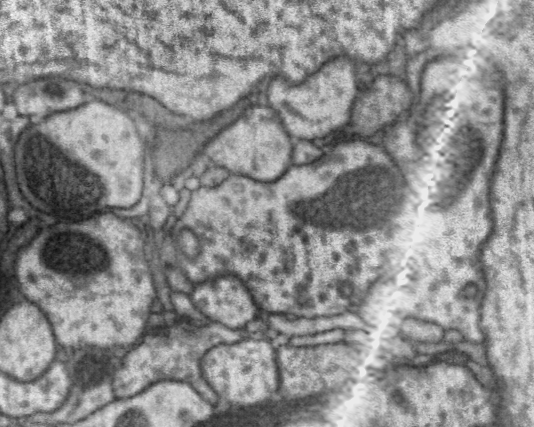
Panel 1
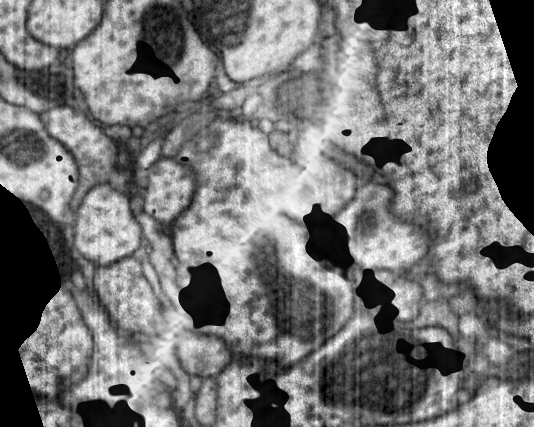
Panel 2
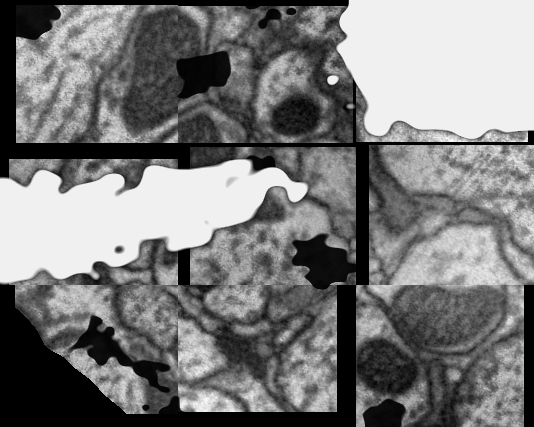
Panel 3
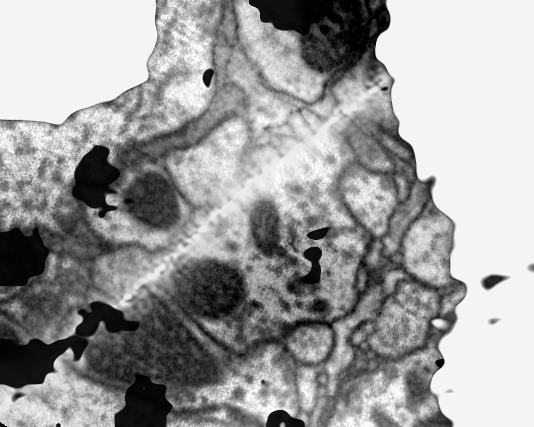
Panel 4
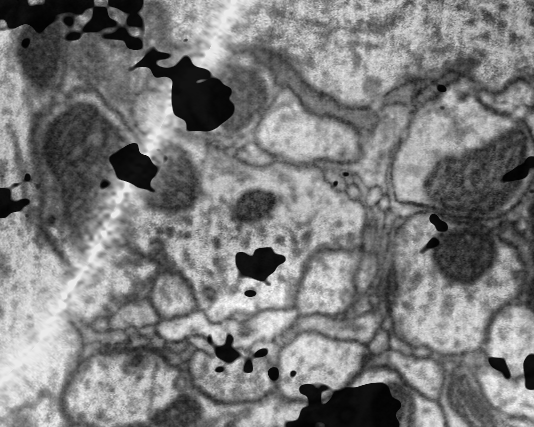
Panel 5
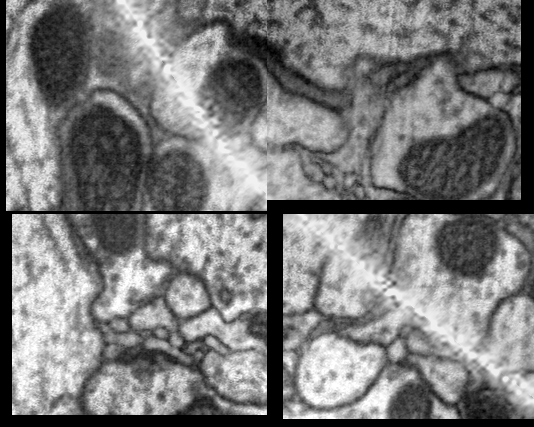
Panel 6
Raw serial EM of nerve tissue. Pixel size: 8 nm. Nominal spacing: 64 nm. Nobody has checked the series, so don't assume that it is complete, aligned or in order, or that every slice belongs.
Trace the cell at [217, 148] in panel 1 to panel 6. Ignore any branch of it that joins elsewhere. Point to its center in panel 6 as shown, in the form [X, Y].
[267, 114]

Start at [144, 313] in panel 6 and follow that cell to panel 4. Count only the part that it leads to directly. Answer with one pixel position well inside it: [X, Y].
[307, 374]

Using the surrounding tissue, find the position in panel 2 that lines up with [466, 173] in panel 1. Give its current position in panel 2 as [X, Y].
[372, 402]

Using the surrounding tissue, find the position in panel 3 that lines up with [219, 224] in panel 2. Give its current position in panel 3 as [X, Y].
[245, 262]

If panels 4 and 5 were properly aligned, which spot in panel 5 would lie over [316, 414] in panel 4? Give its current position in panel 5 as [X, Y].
[107, 336]

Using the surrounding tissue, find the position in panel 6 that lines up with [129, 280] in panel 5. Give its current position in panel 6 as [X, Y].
[142, 282]

